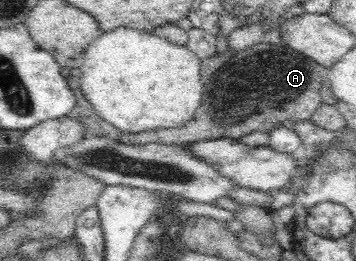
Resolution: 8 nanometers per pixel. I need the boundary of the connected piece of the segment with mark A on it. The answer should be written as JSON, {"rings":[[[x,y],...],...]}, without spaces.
{"rings":[[[257,43],[235,52],[203,84],[200,106],[195,115],[178,128],[156,128],[136,134],[118,132],[112,139],[122,143],[187,145],[218,138],[239,139],[252,131],[269,132],[276,126],[287,126],[294,120],[308,120],[322,102],[320,86],[327,80],[329,69],[315,60],[279,45]]]}

